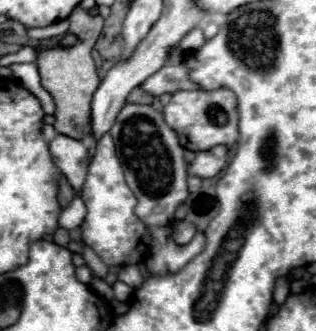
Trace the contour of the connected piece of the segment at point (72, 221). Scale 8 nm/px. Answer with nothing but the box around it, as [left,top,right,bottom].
[59,194,85,230]

